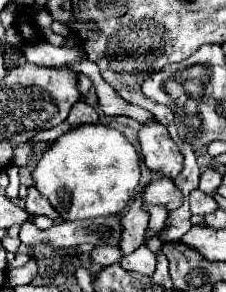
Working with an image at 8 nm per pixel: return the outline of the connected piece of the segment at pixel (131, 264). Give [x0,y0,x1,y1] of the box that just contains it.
[121,246,155,276]

